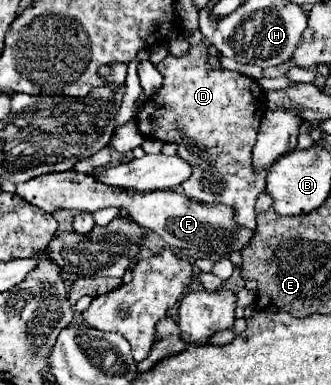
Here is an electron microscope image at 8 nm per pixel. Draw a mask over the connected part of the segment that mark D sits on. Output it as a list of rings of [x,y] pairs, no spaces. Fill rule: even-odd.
[[[206,44],[192,46],[190,52],[180,58],[168,54],[156,66],[164,76],[162,88],[136,114],[136,124],[144,136],[182,144],[178,154],[194,164],[192,178],[182,184],[188,198],[202,204],[232,206],[236,226],[254,232],[254,202],[256,196],[264,192],[266,174],[256,174],[252,170],[252,148],[256,144],[260,120],[266,112],[266,100],[260,86],[252,78],[232,70],[212,70],[206,64],[206,58]],[[186,146],[204,146],[206,162],[194,152],[188,152]]]

